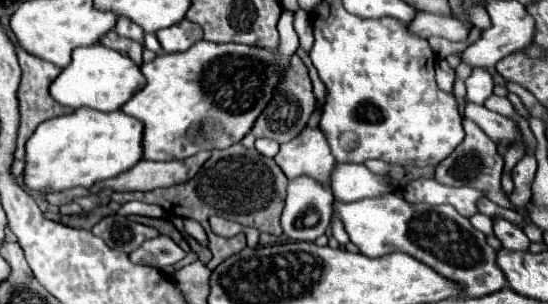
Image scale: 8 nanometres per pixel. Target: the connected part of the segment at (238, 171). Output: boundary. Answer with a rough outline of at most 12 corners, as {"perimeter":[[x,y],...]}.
{"perimeter":[[243,144],[213,150],[185,184],[113,192],[197,220],[215,270],[245,248],[209,216],[281,236],[287,176]]}

